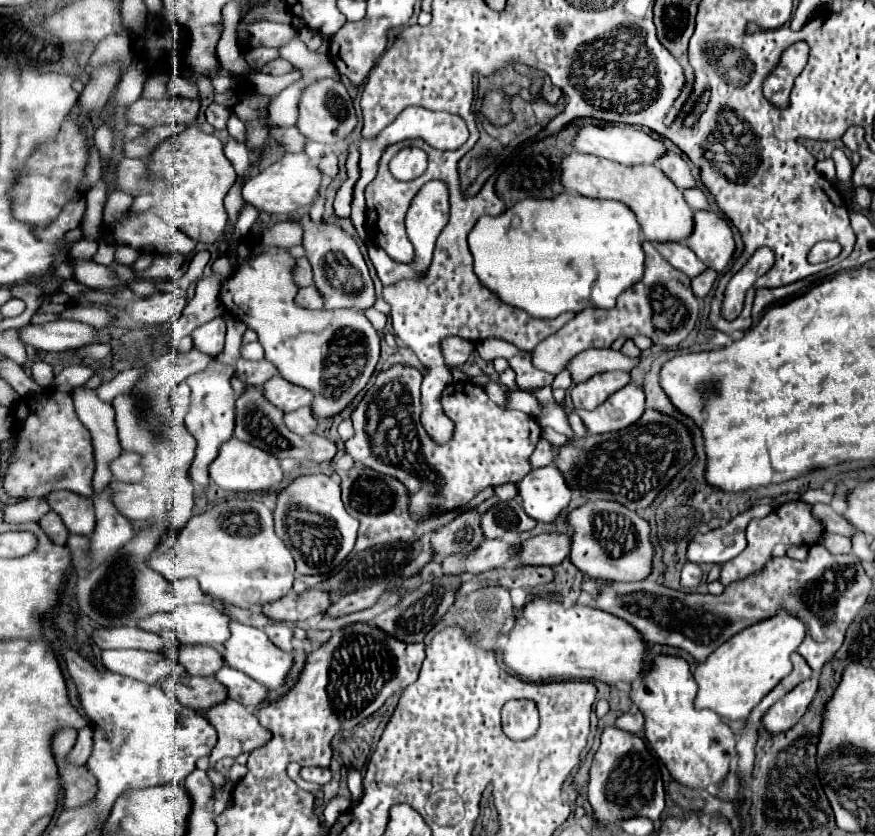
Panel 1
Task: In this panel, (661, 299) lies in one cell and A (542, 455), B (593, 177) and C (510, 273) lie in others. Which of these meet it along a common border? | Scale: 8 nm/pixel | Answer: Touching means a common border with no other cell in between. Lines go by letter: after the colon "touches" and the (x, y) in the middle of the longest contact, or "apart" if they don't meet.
A: apart
B: touches (649, 240)
C: touches (626, 290)

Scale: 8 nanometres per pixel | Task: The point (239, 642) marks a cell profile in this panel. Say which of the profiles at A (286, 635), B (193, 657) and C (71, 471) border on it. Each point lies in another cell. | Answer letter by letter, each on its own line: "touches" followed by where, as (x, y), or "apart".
A: touches (274, 642)
B: touches (222, 655)
C: apart

